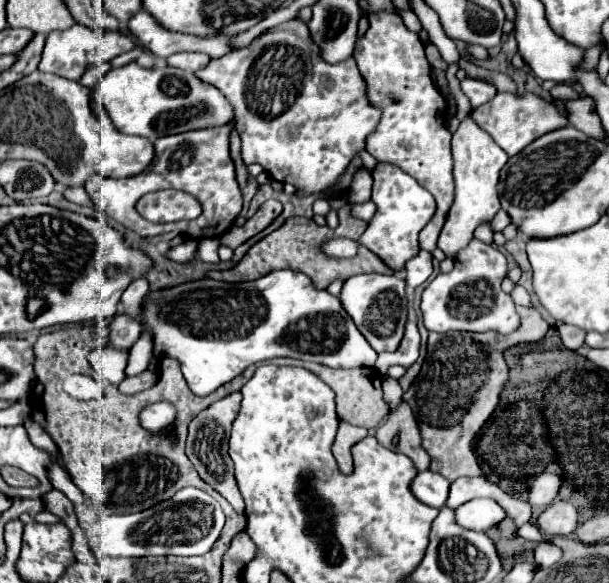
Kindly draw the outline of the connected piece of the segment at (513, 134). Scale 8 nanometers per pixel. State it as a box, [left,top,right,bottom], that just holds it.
[471,93,565,155]

